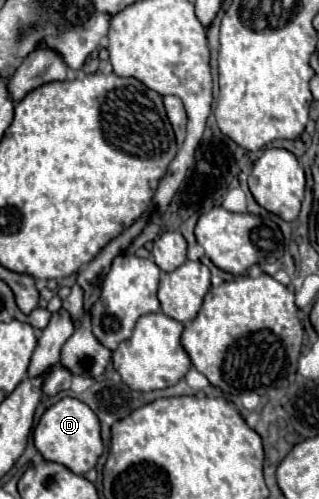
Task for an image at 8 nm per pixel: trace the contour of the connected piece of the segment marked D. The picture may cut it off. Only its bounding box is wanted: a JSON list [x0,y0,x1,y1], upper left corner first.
[33,397,103,473]

